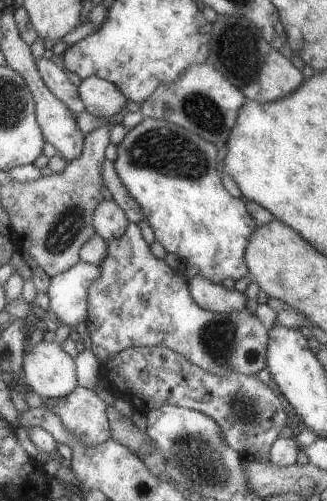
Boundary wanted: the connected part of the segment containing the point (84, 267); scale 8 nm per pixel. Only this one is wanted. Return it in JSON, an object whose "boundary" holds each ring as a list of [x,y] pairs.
{"boundary":[[[78,261],[74,266],[64,272],[49,278],[49,285],[45,292],[49,298],[48,311],[51,317],[60,325],[67,325],[69,328],[79,322],[85,322],[87,315],[87,286],[93,283],[93,280],[100,275],[99,268],[94,263],[83,263]]]}

